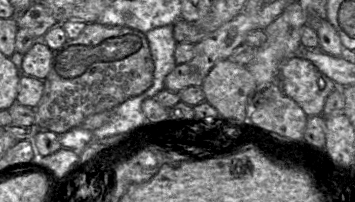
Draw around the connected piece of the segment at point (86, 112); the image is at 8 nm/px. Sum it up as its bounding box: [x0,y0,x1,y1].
[33,24,154,136]

